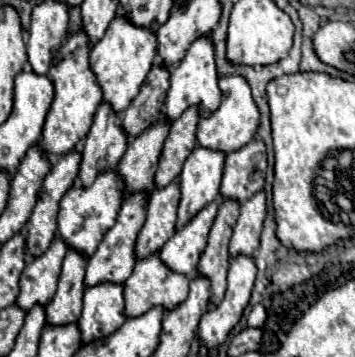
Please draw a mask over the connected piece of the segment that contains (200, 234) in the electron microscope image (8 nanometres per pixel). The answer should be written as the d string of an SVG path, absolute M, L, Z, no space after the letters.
M210 202L204 206L186 226L176 230L176 234L162 246L160 258L162 262L180 274L192 274L198 266L200 254L206 248L210 226L216 218L218 202Z

